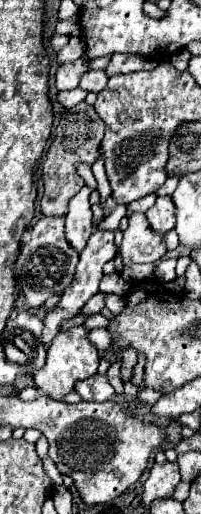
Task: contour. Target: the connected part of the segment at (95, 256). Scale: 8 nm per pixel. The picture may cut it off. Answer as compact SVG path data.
M95 231L87 243L87 247L83 249L83 253L79 255L79 263L77 263L77 269L75 269L75 275L73 275L73 283L63 291L59 303L55 309L51 309L47 315L45 315L45 321L43 321L43 333L41 333L41 341L45 345L45 349L51 345L53 337L59 333L61 325L73 317L77 317L81 313L81 309L85 307L85 303L99 291L99 281L103 277L103 265L107 261L111 261L113 257L117 255L117 249L113 245L113 233L111 231Z

